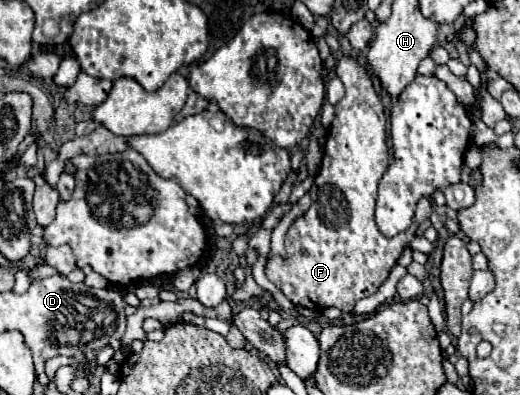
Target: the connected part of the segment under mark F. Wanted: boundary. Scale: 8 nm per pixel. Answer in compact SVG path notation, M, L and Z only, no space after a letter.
M342 57L336 75L346 87L346 95L334 105L336 117L326 133L320 171L310 189L310 209L298 217L286 233L286 259L272 255L266 277L294 303L306 309L338 307L350 313L362 297L374 295L388 279L404 247L414 239L418 225L430 217L432 205L420 199L412 225L396 237L384 237L374 221L378 181L388 167L386 115L378 93L366 71L350 57Z

